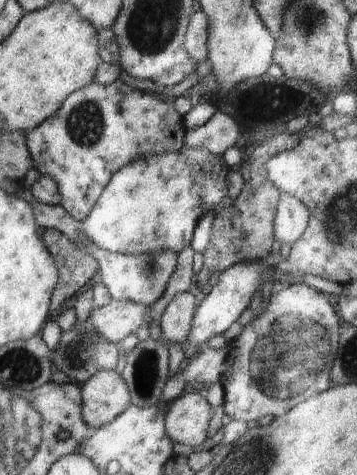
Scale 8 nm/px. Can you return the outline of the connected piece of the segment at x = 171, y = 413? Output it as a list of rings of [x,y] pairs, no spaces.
[[[183,393],[164,409],[166,434],[173,443],[192,447],[202,444],[207,437],[212,410],[200,393]]]

